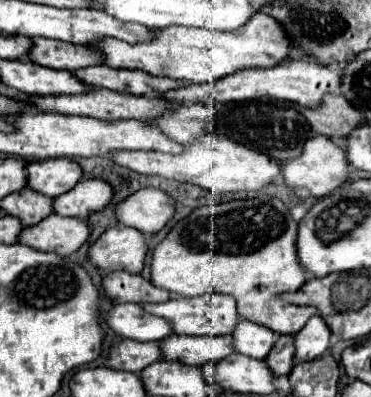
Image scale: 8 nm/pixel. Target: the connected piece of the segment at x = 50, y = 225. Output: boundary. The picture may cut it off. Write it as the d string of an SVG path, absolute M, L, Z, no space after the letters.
M51 213L39 225L25 227L19 233L19 243L31 245L37 251L57 253L61 257L75 253L89 239L89 225L83 219L61 217Z

